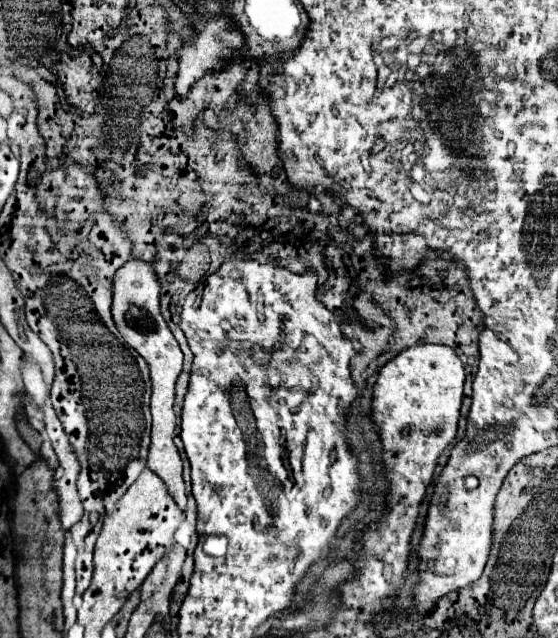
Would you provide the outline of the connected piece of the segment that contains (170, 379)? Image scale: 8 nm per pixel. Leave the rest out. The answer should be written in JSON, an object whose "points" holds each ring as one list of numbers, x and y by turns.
{"points":[[129,259,113,277,113,321,117,323,117,329,121,331,123,339,147,361,151,369,151,383,153,383,153,395,151,395,151,415,153,415,153,431,151,431,151,447,149,447,149,461,147,467,157,473,165,485,169,487,169,493,177,501,181,509,187,505,185,497,185,483,181,477,181,457,173,443,173,433,177,427,177,417,173,413,173,397,175,397,175,383,183,369,183,353,179,349,177,339,173,337,167,321,161,315,161,283,155,273,155,267,151,261,145,259]]}

